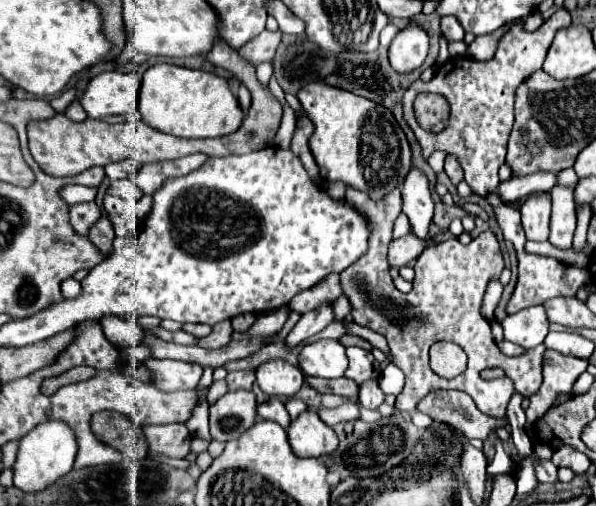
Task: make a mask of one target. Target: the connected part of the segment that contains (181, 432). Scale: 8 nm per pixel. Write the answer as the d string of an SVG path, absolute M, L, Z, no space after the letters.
M185 423L173 425L149 425L143 427L143 433L149 441L149 455L167 455L175 459L183 459L189 453L191 433Z

